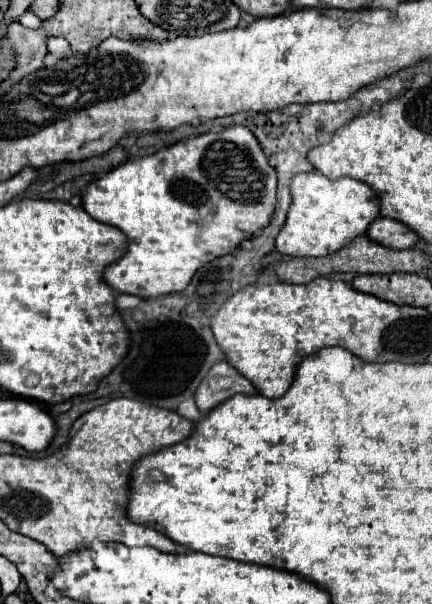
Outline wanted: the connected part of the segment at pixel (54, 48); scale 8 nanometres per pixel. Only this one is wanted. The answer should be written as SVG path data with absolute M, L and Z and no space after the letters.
M50 38L50 42L48 42L48 52L50 52L50 54L56 54L60 60L70 58L70 56L74 54L72 48L70 48L70 44L68 44L64 38Z

